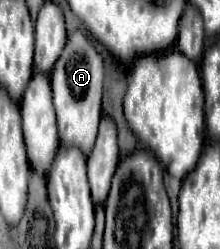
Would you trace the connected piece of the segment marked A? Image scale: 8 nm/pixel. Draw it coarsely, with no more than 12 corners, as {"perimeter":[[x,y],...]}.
{"perimeter":[[81,31],[51,71],[61,145],[89,155],[103,57]]}

